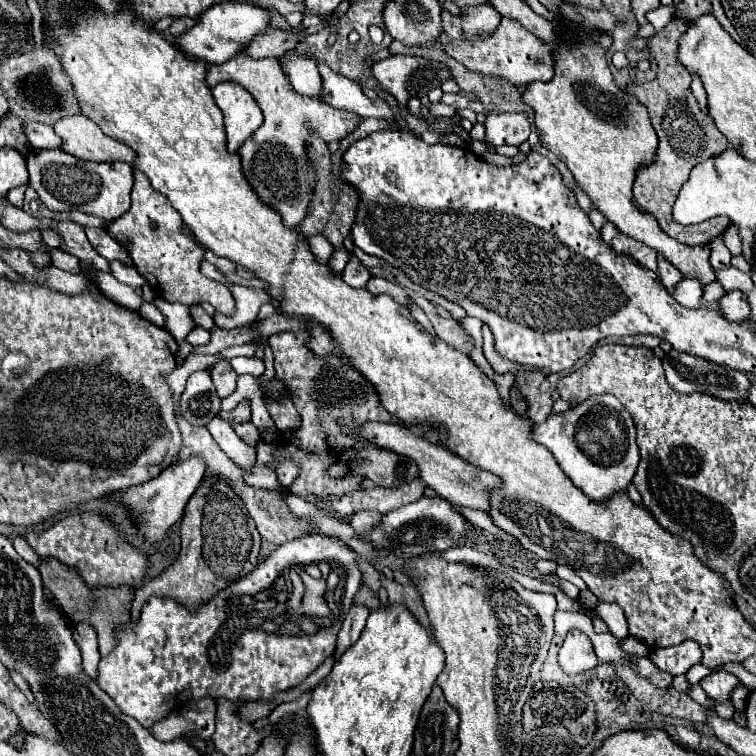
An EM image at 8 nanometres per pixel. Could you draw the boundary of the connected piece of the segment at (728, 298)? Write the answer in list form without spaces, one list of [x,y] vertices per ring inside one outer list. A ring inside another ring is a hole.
[[[739,289],[729,291],[725,297],[721,297],[719,309],[723,311],[723,315],[729,321],[735,321],[735,323],[741,323],[741,321],[745,321],[751,315],[747,295],[743,291],[739,291]]]

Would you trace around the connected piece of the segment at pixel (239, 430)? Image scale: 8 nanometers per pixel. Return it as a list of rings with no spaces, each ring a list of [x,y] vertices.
[[[231,423],[233,425],[233,429],[235,429],[235,433],[247,443],[247,445],[251,445],[251,447],[255,447],[257,443],[259,443],[259,431],[257,431],[257,427],[253,425],[253,423],[243,423],[243,425],[239,425],[239,423]]]

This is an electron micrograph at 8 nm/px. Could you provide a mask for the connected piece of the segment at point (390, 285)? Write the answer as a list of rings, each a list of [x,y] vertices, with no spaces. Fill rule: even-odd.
[[[371,277],[369,283],[367,283],[367,289],[369,289],[373,295],[385,293],[385,295],[393,297],[393,299],[395,299],[397,303],[401,303],[401,305],[407,305],[407,301],[409,301],[409,295],[405,293],[405,289],[403,289],[401,285],[393,283],[393,281],[387,281],[387,279],[383,279],[383,277]]]

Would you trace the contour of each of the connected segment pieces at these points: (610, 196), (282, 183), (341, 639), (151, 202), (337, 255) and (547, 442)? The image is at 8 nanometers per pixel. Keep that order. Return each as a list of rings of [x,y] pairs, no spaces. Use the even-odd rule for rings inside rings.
[[[561,43],[555,53],[553,79],[549,83],[537,83],[537,87],[529,85],[523,91],[523,101],[535,111],[541,143],[565,161],[593,205],[621,233],[653,247],[659,255],[677,265],[685,277],[713,283],[715,269],[709,263],[711,247],[689,247],[671,239],[661,231],[657,219],[651,213],[645,213],[633,199],[631,189],[637,171],[651,165],[657,153],[657,133],[649,121],[645,105],[623,89],[617,89],[605,59],[607,51],[597,43]]]
[[[235,55],[221,65],[211,65],[207,71],[207,85],[213,87],[223,81],[237,81],[245,89],[249,89],[265,115],[263,125],[239,149],[247,181],[269,207],[281,213],[287,227],[297,227],[307,215],[307,207],[313,195],[313,181],[317,177],[307,157],[307,141],[313,129],[315,135],[325,143],[341,141],[359,125],[361,117],[357,117],[355,113],[345,113],[343,109],[333,109],[319,99],[305,97],[293,91],[275,57],[253,61],[247,55]],[[311,117],[315,117],[315,125]]]
[[[353,605],[351,609],[349,609],[349,613],[347,613],[347,617],[345,617],[345,621],[343,621],[343,627],[341,627],[341,631],[339,631],[339,637],[337,637],[337,649],[335,649],[335,653],[337,653],[337,659],[339,659],[339,655],[347,649],[347,647],[351,647],[357,639],[359,639],[359,635],[361,635],[361,631],[363,631],[363,627],[365,627],[365,621],[367,621],[367,615],[369,615],[371,611],[365,607],[365,605]]]
[[[135,169],[131,209],[123,217],[113,221],[107,233],[129,251],[129,257],[133,259],[137,271],[147,279],[153,291],[165,301],[183,303],[183,305],[199,305],[207,301],[219,313],[233,315],[235,301],[229,287],[201,275],[203,247],[195,243],[195,239],[191,239],[187,233],[183,233],[181,227],[183,227],[181,215],[169,205],[167,197],[153,191],[149,179]]]
[[[339,247],[339,249],[333,253],[333,257],[329,259],[329,267],[333,269],[333,273],[339,275],[339,273],[345,269],[347,261],[349,261],[349,253],[347,253],[347,249],[345,249],[345,247]]]
[[[593,395],[587,397],[583,403],[573,405],[571,409],[563,411],[563,413],[551,413],[547,417],[545,423],[535,425],[533,429],[533,439],[537,443],[541,443],[543,447],[547,447],[555,461],[559,463],[559,467],[567,473],[567,477],[573,481],[575,487],[579,487],[587,497],[591,497],[593,501],[605,501],[609,499],[613,493],[627,489],[627,485],[631,483],[635,469],[639,465],[639,449],[637,449],[637,429],[633,423],[631,413],[617,401],[617,397],[613,395]]]

